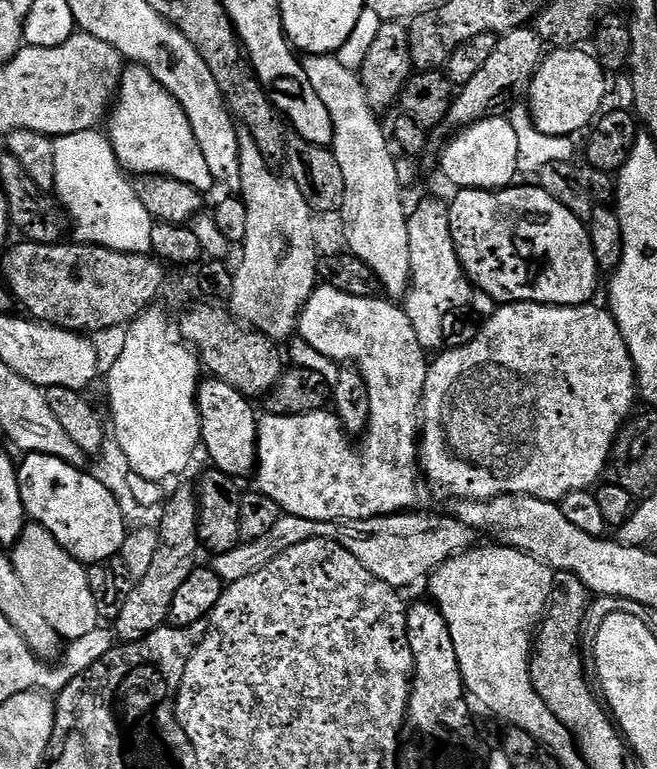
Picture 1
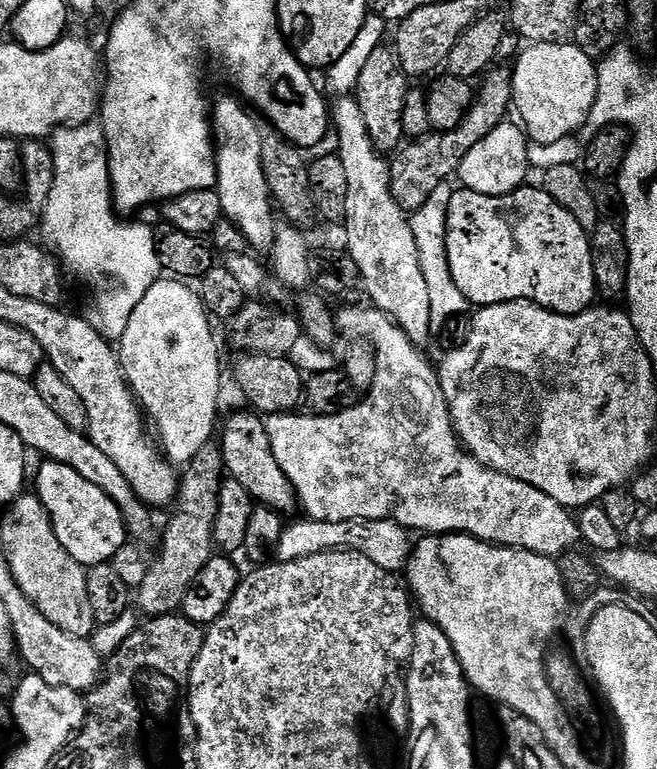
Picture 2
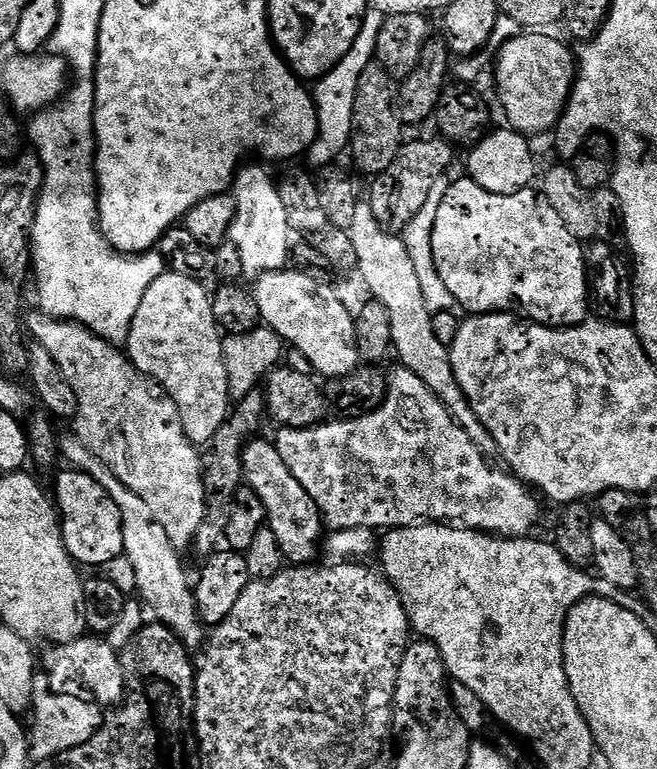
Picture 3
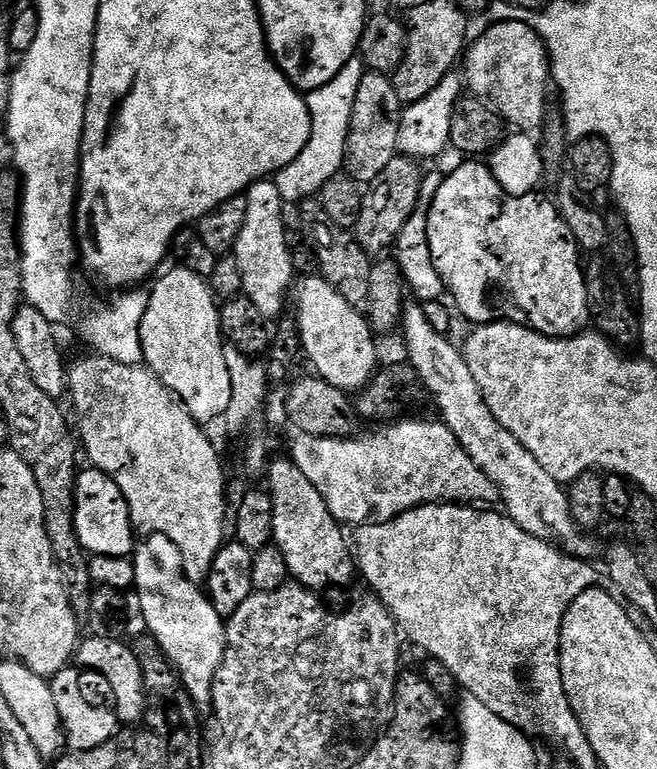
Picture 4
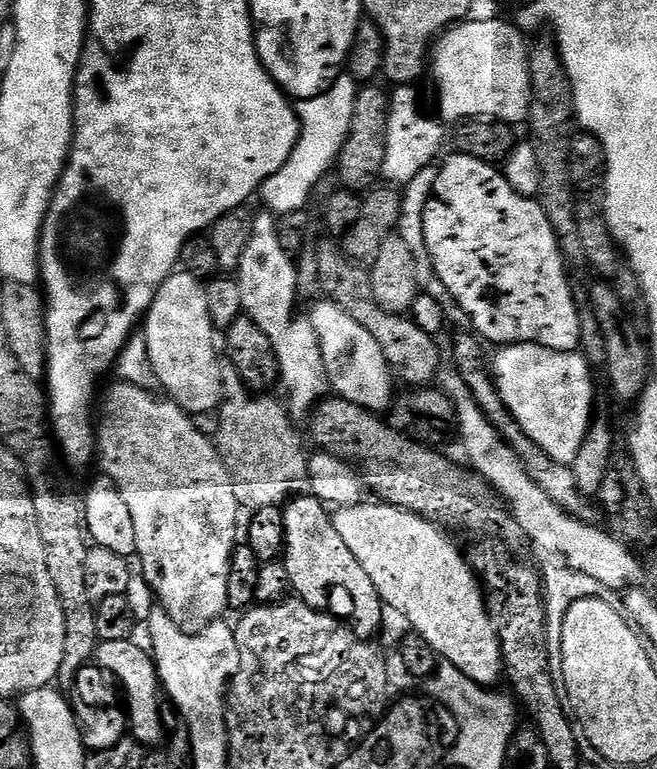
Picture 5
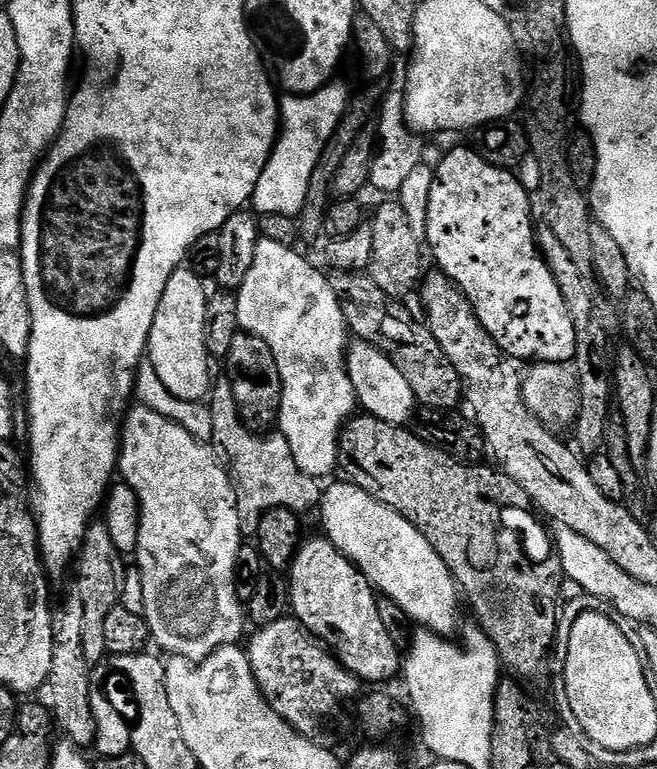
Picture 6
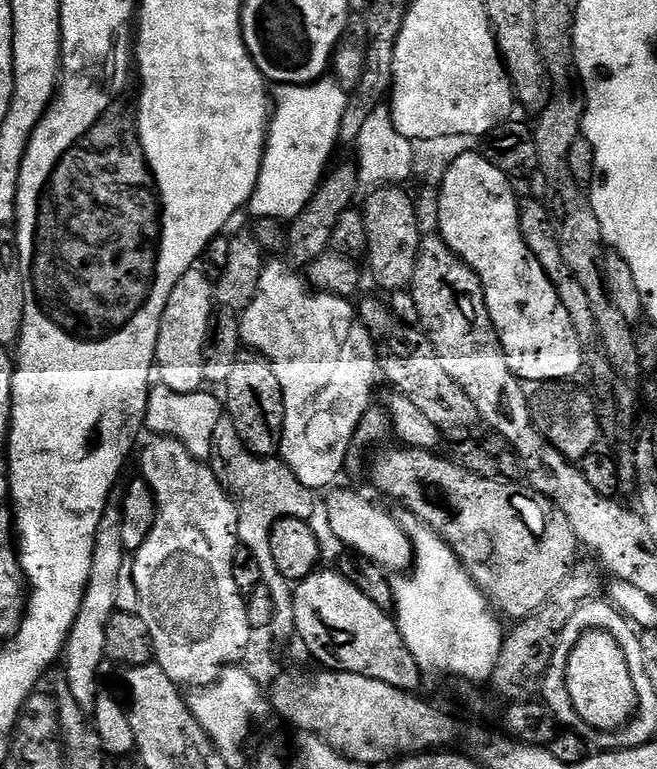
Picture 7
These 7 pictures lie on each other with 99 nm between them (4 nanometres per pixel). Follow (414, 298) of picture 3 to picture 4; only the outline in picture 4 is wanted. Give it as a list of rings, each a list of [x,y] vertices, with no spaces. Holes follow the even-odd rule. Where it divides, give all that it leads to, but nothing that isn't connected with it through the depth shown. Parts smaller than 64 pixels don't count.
[[[412,302],[404,309],[402,333],[404,332],[404,344],[408,347],[406,360],[415,368],[423,391],[432,395],[432,400],[440,411],[439,419],[452,431],[454,438],[458,438],[462,450],[466,450],[466,454],[474,458],[474,466],[478,466],[478,470],[482,470],[482,474],[486,474],[486,478],[494,482],[494,486],[500,491],[503,511],[518,526],[522,526],[526,534],[534,534],[534,538],[542,538],[547,544],[555,544],[560,551],[577,556],[580,560],[592,558],[596,552],[596,544],[588,537],[591,535],[585,534],[574,522],[565,485],[550,478],[550,474],[546,474],[546,470],[538,466],[534,454],[530,454],[530,450],[526,450],[526,446],[522,446],[522,442],[518,442],[518,438],[514,438],[514,434],[510,434],[510,430],[506,430],[506,426],[502,426],[498,418],[494,418],[494,414],[490,414],[490,406],[486,406],[478,390],[478,382],[474,382],[474,374],[470,374],[470,366],[466,366],[463,351],[457,345],[455,348],[438,329],[432,328],[427,314],[419,307],[423,308],[419,303]]]

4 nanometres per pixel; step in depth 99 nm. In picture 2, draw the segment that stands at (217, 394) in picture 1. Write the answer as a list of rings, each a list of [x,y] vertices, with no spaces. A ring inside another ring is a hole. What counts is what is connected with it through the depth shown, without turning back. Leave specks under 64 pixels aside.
[[[255,411],[236,412],[224,424],[224,433],[219,433],[218,443],[224,456],[227,475],[242,482],[257,505],[273,508],[278,513],[297,511],[296,492],[290,486],[286,474],[278,466],[278,460],[270,450],[270,438],[266,434],[264,420]]]

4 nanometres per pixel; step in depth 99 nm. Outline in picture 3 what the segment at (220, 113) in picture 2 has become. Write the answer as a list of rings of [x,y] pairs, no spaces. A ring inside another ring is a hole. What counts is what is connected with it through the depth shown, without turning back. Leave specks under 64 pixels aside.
[[[249,163],[241,167],[234,181],[236,198],[236,217],[232,223],[230,242],[238,246],[242,254],[242,266],[245,273],[259,274],[266,271],[287,269],[288,236],[290,229],[286,218],[286,206],[282,206],[282,194],[277,181],[263,168],[265,165]]]

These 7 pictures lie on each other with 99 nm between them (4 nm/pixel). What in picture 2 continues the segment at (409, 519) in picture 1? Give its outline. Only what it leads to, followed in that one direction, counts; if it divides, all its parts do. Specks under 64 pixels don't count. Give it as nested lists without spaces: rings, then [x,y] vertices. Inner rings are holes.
[[[300,518],[297,524],[289,523],[274,545],[274,556],[279,563],[294,562],[310,554],[329,552],[332,548],[348,548],[351,552],[366,554],[374,566],[396,574],[407,565],[412,555],[413,537],[409,529],[403,528],[393,520],[351,520],[350,522],[318,522]]]

